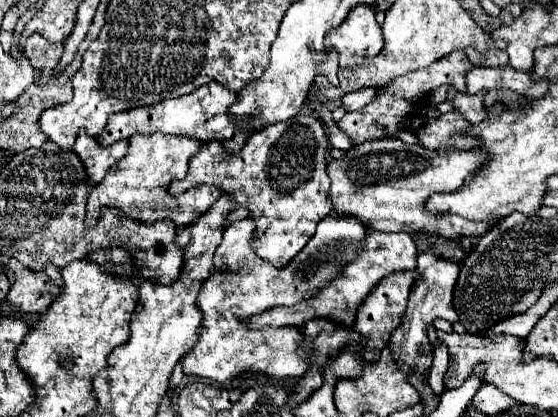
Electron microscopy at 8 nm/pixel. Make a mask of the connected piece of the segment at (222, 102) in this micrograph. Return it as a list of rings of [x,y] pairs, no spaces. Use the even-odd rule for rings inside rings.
[[[207,83],[205,87],[199,87],[197,91],[183,95],[181,99],[167,99],[157,105],[137,107],[109,115],[109,123],[97,139],[101,145],[111,145],[119,139],[129,139],[137,133],[149,135],[153,131],[161,131],[169,135],[189,135],[203,143],[217,139],[225,145],[227,151],[239,151],[249,139],[249,135],[245,135],[245,131],[237,131],[237,121],[233,121],[233,115],[229,115],[229,107],[235,101],[237,93],[227,91],[227,87],[221,87],[221,83]]]

